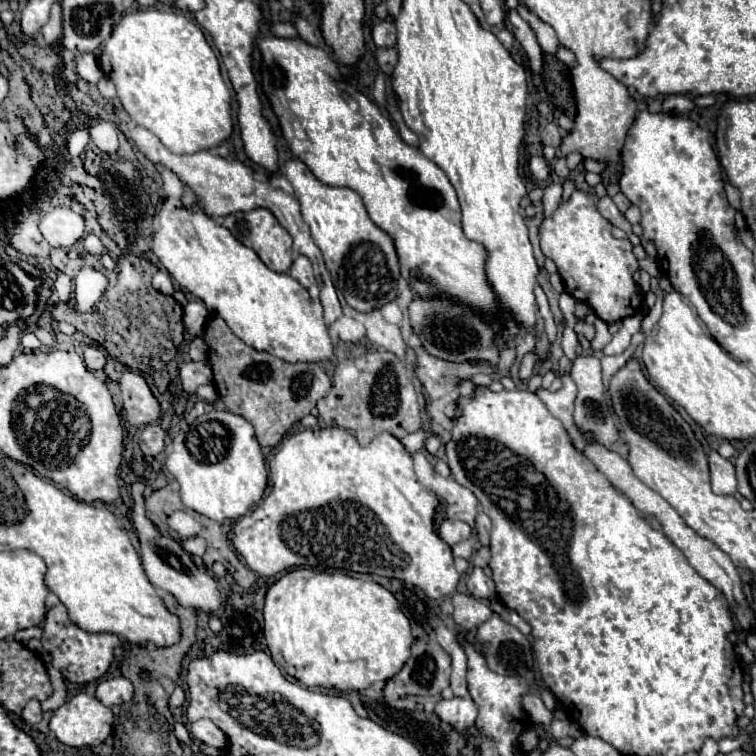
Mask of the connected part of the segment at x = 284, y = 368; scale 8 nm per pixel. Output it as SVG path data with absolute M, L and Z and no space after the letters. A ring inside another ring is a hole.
M220 316L210 318L204 340L208 344L208 360L214 368L214 386L220 400L230 412L246 418L254 426L260 446L276 446L300 418L316 408L316 402L332 386L318 362L290 364L268 352L258 352L234 336Z

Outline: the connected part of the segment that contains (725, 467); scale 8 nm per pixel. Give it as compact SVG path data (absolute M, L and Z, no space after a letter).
M716 450L708 454L710 462L710 478L712 478L712 492L718 496L732 496L736 492L736 472L734 464L722 458Z

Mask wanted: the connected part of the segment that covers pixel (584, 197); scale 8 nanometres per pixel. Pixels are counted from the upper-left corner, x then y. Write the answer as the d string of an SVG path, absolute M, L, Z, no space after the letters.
M576 190L566 204L560 204L550 218L540 226L540 246L544 256L552 258L566 284L566 292L588 304L604 322L618 322L642 310L642 294L638 292L632 274L638 270L638 260L632 254L630 240L616 240L610 234L612 224L596 210L598 198Z

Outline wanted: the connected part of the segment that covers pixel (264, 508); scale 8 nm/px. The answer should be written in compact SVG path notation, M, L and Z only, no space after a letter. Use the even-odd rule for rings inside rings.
M338 426L320 428L318 432L314 432L310 428L304 430L304 432L296 430L288 436L284 436L280 446L276 448L274 458L270 462L270 480L272 480L270 498L274 502L260 502L260 506L254 512L250 512L250 514L242 516L240 520L236 520L234 528L232 528L234 548L254 572L258 572L262 576L274 576L274 574L278 574L286 568L292 568L292 566L310 566L314 570L350 570L350 572L368 572L368 574L378 574L378 576L386 576L386 578L398 578L402 582L408 582L408 584L414 584L414 586L422 588L424 594L432 600L438 600L442 596L450 596L450 594L456 592L460 574L454 568L452 550L434 530L434 512L436 512L436 506L438 506L438 496L428 492L418 482L418 478L414 474L414 468L412 468L410 454L402 446L402 442L396 436L392 436L390 432L382 432L380 436L376 436L370 446L360 446L348 430L338 428Z

